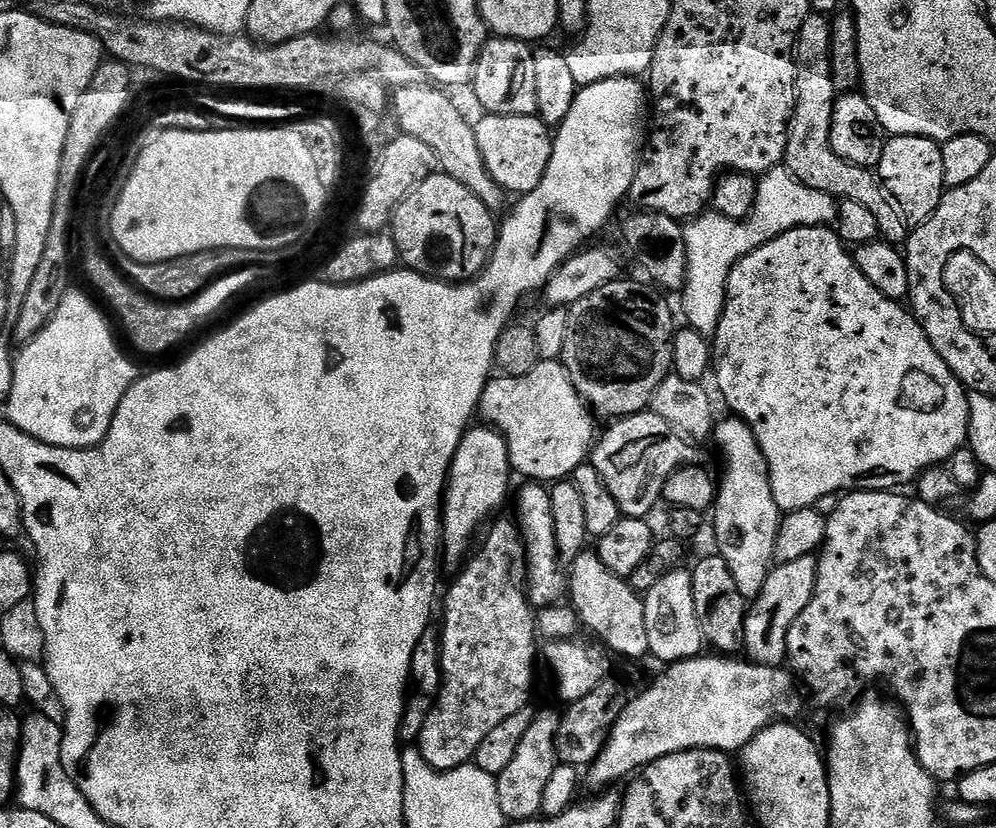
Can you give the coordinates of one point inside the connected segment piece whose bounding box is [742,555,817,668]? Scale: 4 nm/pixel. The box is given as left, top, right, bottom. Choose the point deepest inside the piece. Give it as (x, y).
(788, 588)

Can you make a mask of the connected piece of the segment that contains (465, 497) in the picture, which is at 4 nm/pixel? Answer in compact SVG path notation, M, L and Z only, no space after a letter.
M491 426L476 427L469 427L464 433L462 442L454 454L452 468L448 472L448 486L444 489L442 556L447 563L449 560L452 564L457 563L456 565L473 551L478 533L503 506L504 499L508 496L508 476L513 475L512 464L508 460L508 447L499 432Z

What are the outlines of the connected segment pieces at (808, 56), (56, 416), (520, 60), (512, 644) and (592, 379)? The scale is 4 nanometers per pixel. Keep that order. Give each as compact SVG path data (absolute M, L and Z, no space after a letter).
M810 14L806 18L806 22L802 22L802 30L796 39L794 55L796 57L796 109L788 131L788 145L783 167L788 168L792 177L798 182L810 186L810 190L822 190L822 194L835 196L837 201L849 200L866 206L866 210L871 210L874 219L878 221L881 237L887 243L903 245L910 235L910 225L904 219L904 213L900 211L896 201L889 196L883 184L869 169L859 168L838 158L838 154L834 154L834 150L830 146L830 122L838 93L834 90L834 78L832 77L832 22L827 15Z
M70 290L62 298L56 317L21 348L24 349L21 352L19 349L14 360L14 382L6 405L8 423L30 434L30 438L50 446L94 448L101 444L114 422L122 398L126 398L138 379L138 371L120 353L103 314L82 293Z
M489 39L480 52L476 73L472 76L471 91L476 91L476 100L484 107L485 113L494 116L535 116L538 110L538 85L534 75L535 51L525 41Z
M515 519L499 520L483 533L484 541L482 536L444 600L442 683L418 741L422 758L439 772L469 763L494 726L530 704L532 667L538 664L537 613L526 595L524 537Z
M619 278L587 294L567 309L566 342L562 346L560 360L568 371L570 382L578 390L585 405L594 409L597 417L623 418L645 411L651 405L658 386L662 386L662 382L672 372L672 343L678 324L672 321L672 308L663 300L665 297L655 287L644 284Z

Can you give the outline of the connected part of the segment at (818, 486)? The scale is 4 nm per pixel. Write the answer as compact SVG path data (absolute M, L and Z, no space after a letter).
M825 226L823 228L795 228L778 238L774 238L770 242L766 242L758 250L746 254L746 258L742 258L732 267L732 273L728 279L728 301L724 303L724 313L720 319L720 325L714 339L711 341L716 388L720 391L721 398L728 403L728 408L732 411L729 413L733 417L747 422L754 434L754 438L758 442L758 446L764 451L764 457L768 463L768 473L770 474L770 490L774 490L774 502L778 504L781 513L784 514L794 510L813 507L818 498L823 498L826 495L847 494L857 490L862 492L891 492L903 489L900 488L903 484L911 485L928 468L934 468L947 462L959 448L965 447L968 439L968 392L964 385L956 377L956 373L950 370L950 366L944 361L943 355L938 351L937 345L930 342L930 338L924 333L922 326L916 321L916 317L912 315L911 311L903 303L886 298L881 292L874 290L874 286L870 286L870 282L866 282L862 270L858 270L853 253L851 251L844 251L848 251L844 241L836 235L831 227Z

